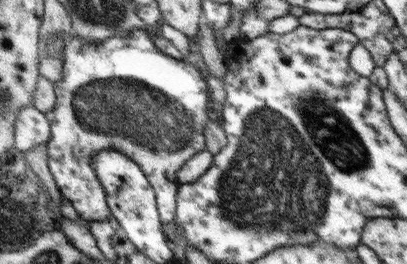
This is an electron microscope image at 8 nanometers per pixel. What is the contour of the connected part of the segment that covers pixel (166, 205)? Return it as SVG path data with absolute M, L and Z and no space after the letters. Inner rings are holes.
M135 29L125 36L110 36L108 39L99 41L86 41L77 36L71 36L62 49L62 79L54 82L54 95L55 102L53 110L45 113L45 119L49 125L49 138L47 140L47 166L48 171L60 192L60 196L71 203L73 210L78 216L89 222L90 220L102 222L110 214L109 206L106 204L106 191L102 187L102 183L95 176L94 169L90 167L90 156L94 155L97 151L105 149L114 150L128 156L132 161L137 163L137 166L143 171L145 178L154 190L154 197L156 200L156 209L158 210L158 217L163 224L167 226L167 222L173 220L176 216L175 210L175 194L178 194L177 182L175 182L175 175L173 172L179 170L183 163L187 162L195 153L202 151L204 148L203 127L205 121L209 120L209 112L205 114L207 108L207 85L206 80L201 78L201 74L197 72L197 68L193 67L185 60L177 60L175 57L167 56L159 48L155 48L153 52L153 42L149 40L149 36L145 34L147 29Z

